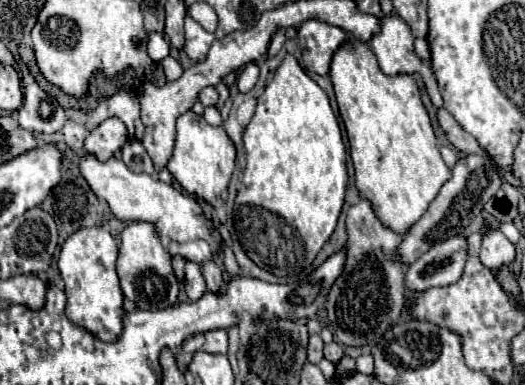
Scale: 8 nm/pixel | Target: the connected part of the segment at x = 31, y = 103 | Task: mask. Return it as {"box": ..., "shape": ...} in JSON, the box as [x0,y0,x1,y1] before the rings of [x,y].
{"box":[17,82,67,134],"shape":[[[31,82],[23,88],[23,104],[17,108],[21,128],[35,134],[53,134],[63,128],[67,114],[59,102]]]}

